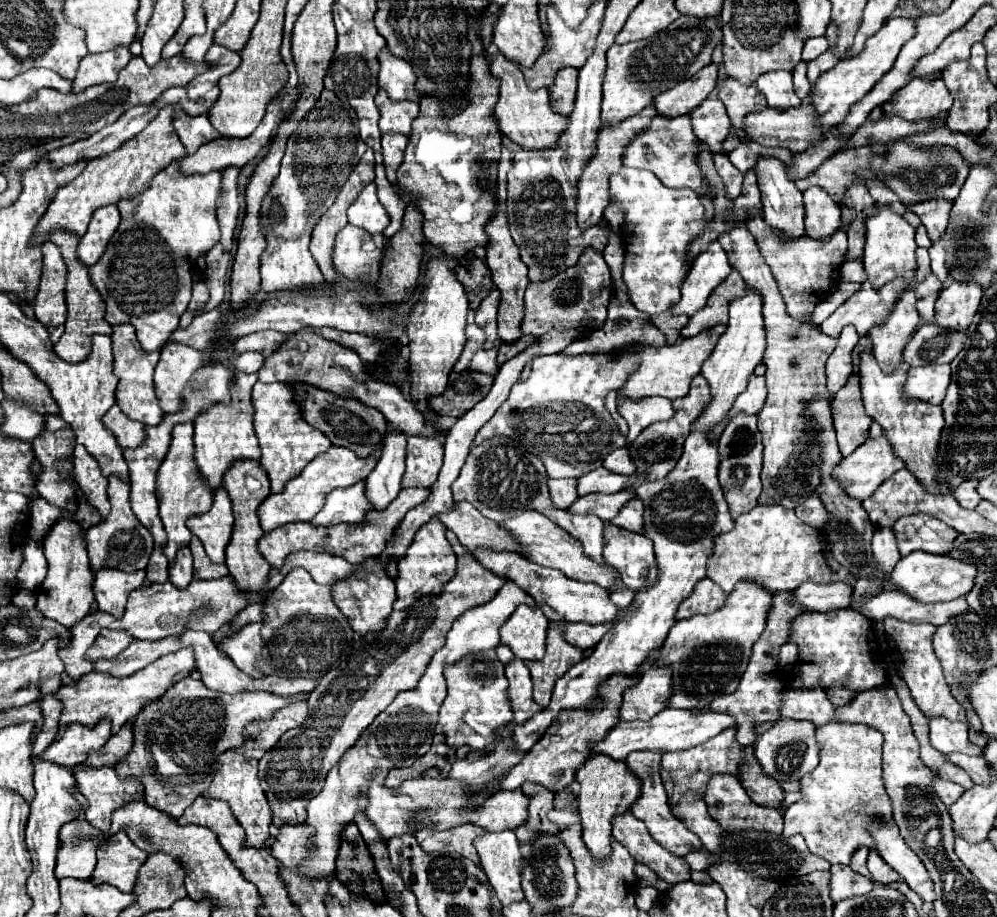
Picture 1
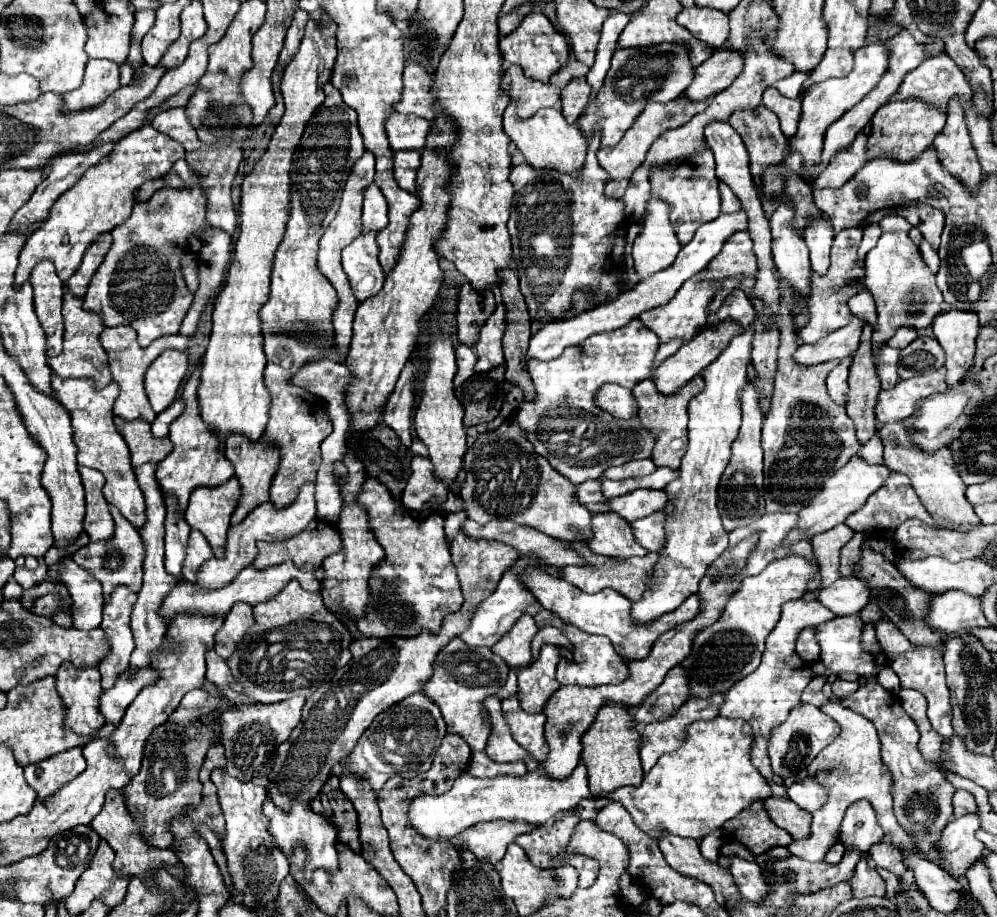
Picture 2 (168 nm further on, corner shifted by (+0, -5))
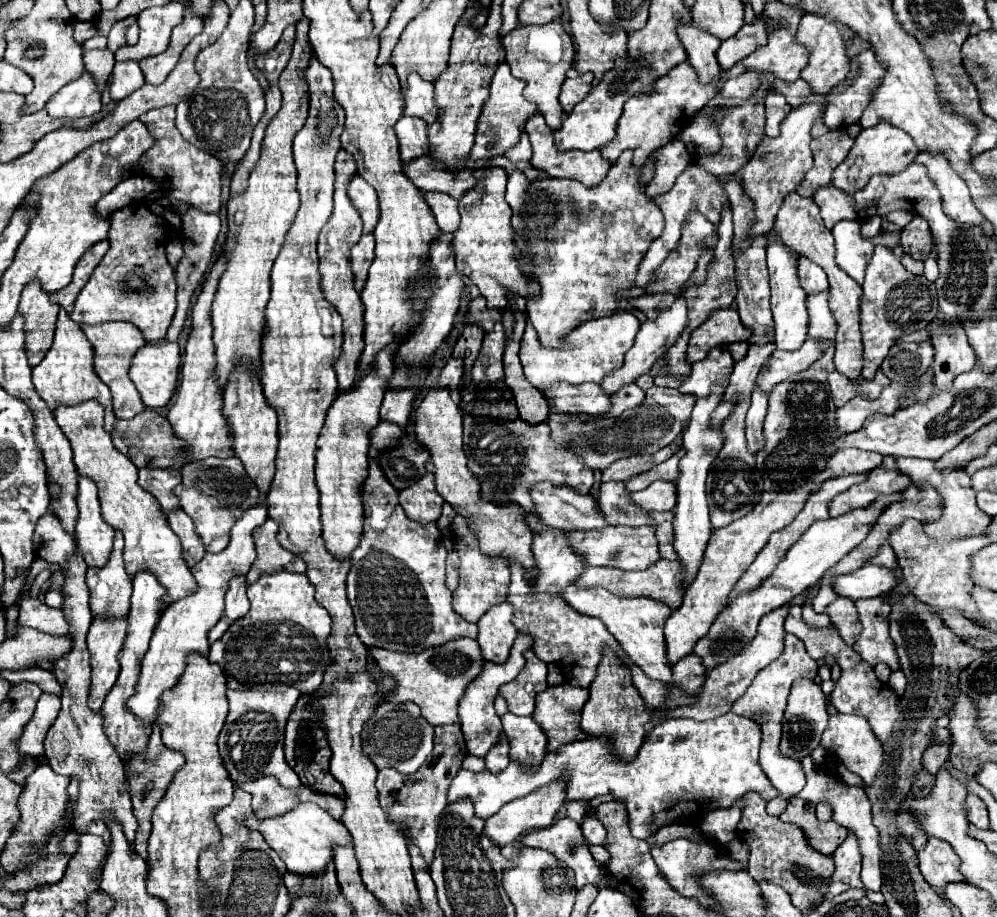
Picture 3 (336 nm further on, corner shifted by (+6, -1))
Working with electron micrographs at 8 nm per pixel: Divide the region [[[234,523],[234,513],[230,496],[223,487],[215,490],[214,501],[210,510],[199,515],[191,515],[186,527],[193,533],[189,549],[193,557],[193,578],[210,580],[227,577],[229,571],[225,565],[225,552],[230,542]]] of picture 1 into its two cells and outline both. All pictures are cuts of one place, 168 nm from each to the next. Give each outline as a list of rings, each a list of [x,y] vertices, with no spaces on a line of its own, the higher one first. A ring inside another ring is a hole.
[[[223,487],[215,490],[210,510],[199,515],[191,515],[186,527],[198,537],[206,554],[213,563],[225,562],[225,552],[230,542],[234,523],[234,513],[230,496]]]
[[[192,536],[189,544],[191,554],[193,557],[193,578],[210,580],[221,579],[221,577],[227,577],[229,571],[223,563],[213,563],[208,557],[200,539],[196,536]]]

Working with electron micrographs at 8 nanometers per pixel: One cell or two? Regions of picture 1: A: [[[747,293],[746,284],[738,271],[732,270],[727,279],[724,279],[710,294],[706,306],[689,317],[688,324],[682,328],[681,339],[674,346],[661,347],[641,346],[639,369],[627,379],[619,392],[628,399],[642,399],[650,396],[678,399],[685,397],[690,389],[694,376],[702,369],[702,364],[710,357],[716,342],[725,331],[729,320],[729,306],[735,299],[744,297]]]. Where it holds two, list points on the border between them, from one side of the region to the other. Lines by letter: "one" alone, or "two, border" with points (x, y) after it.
A: two, border (725, 326), (722, 323), (718, 323), (708, 329), (701, 330), (693, 336), (681, 338)

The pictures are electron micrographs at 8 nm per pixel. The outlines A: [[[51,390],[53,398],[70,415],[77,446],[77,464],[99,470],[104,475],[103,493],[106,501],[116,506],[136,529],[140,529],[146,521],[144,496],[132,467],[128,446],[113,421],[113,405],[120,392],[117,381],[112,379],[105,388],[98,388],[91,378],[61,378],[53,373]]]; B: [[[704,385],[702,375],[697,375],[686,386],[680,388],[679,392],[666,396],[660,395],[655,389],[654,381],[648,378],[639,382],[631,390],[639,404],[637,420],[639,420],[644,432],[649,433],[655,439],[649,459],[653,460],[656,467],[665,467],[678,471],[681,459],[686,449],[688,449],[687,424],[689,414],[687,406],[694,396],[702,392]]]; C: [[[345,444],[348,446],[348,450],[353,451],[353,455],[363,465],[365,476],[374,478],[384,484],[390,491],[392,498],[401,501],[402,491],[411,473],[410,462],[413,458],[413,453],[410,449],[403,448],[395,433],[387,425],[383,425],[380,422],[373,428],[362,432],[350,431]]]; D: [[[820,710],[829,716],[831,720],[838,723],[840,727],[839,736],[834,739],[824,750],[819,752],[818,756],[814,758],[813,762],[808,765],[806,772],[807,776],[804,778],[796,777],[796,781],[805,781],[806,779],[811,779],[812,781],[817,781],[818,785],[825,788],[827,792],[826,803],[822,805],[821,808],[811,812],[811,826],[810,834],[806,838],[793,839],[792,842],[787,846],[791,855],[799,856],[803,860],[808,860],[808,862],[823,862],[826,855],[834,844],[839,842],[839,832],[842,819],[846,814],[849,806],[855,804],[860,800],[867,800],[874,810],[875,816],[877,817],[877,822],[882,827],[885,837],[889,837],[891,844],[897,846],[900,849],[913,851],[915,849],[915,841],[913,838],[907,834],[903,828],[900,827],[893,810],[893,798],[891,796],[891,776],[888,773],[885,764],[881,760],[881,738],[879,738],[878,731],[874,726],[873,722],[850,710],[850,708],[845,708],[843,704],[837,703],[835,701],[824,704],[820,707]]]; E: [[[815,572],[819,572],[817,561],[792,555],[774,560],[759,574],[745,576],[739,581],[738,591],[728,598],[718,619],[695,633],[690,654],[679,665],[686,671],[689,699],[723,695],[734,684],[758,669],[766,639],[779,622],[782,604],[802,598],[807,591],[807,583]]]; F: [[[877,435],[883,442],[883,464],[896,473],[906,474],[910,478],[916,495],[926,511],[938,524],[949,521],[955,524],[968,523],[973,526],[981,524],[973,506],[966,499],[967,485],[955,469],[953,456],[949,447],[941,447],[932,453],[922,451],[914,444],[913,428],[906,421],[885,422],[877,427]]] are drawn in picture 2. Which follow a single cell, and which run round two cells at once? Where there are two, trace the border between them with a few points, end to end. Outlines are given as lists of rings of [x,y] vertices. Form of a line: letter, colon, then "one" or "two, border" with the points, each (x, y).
A: one
B: one
C: one
D: one
E: one
F: one

